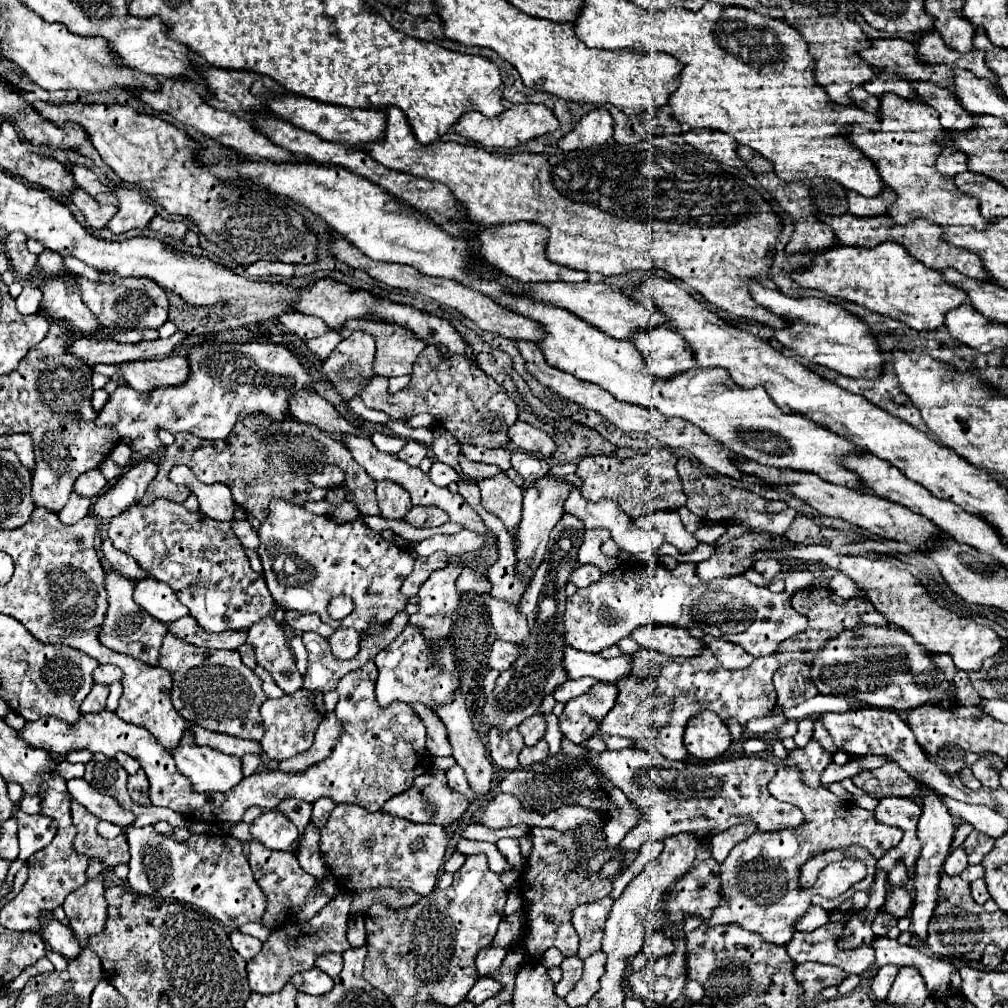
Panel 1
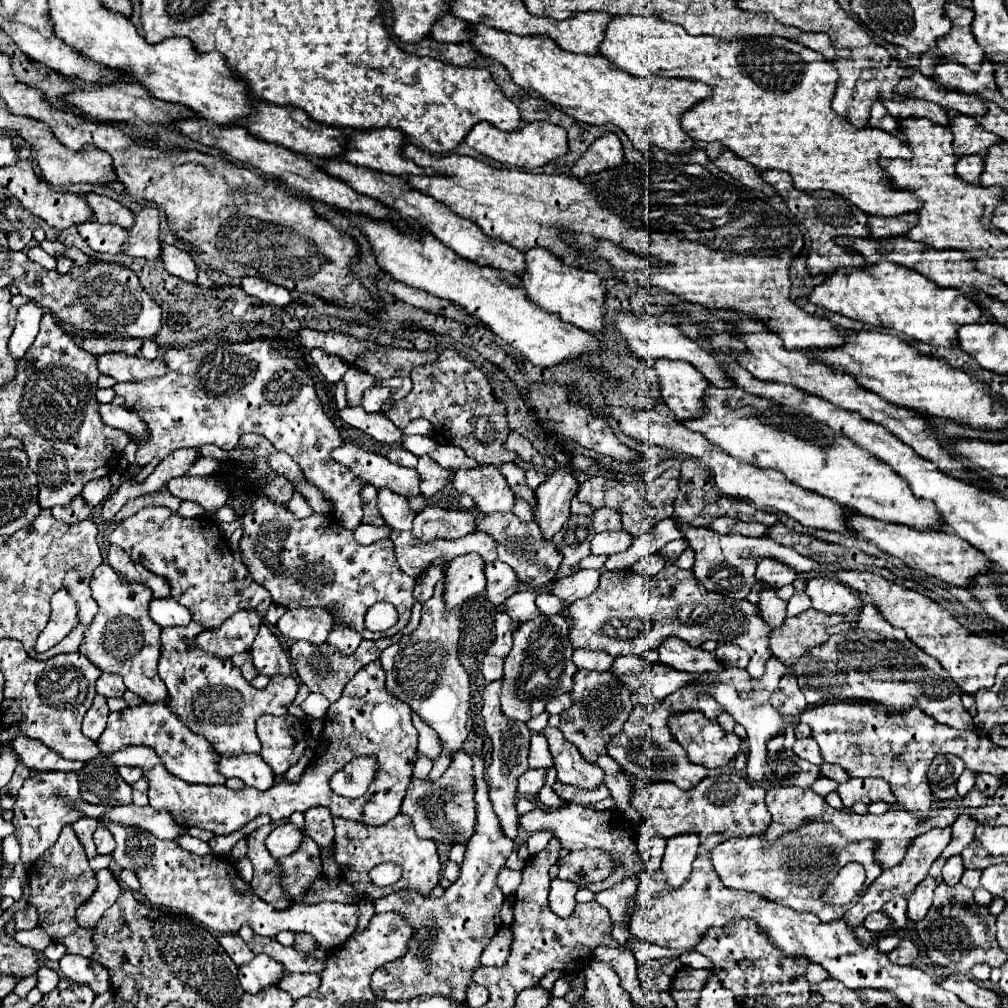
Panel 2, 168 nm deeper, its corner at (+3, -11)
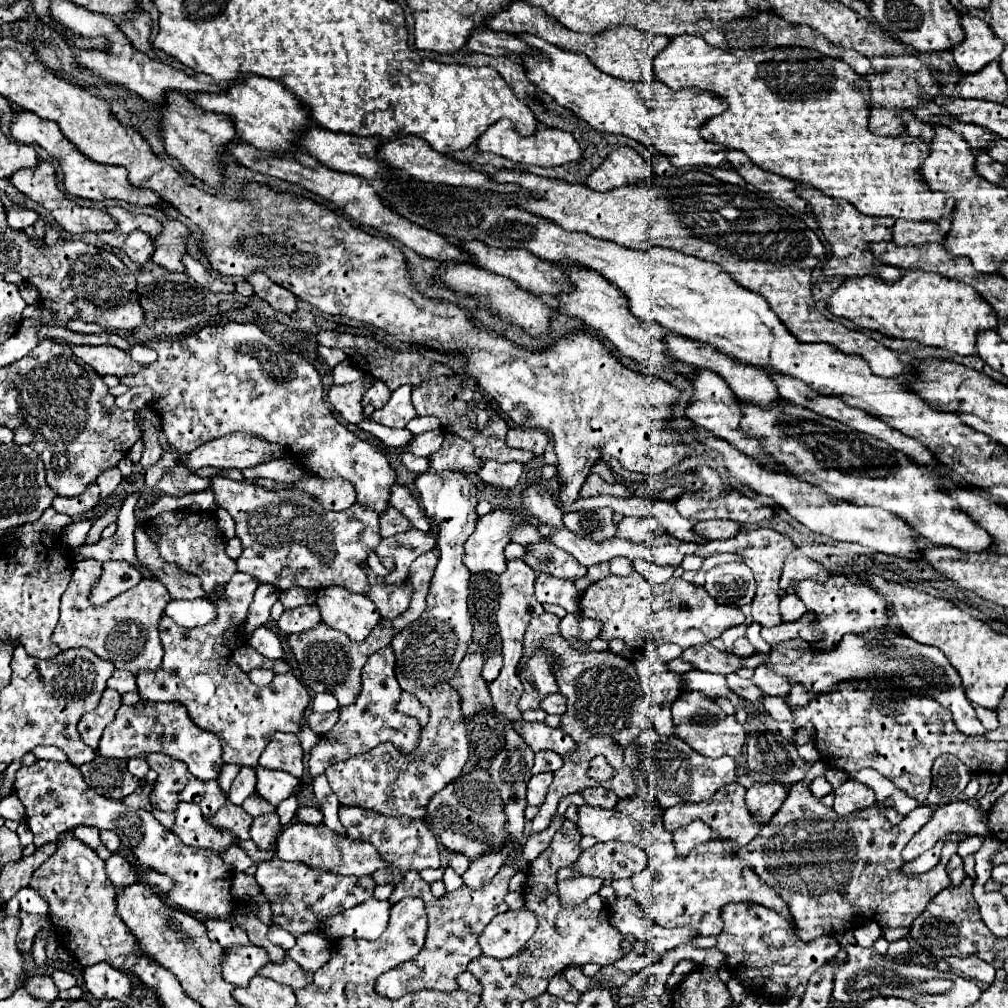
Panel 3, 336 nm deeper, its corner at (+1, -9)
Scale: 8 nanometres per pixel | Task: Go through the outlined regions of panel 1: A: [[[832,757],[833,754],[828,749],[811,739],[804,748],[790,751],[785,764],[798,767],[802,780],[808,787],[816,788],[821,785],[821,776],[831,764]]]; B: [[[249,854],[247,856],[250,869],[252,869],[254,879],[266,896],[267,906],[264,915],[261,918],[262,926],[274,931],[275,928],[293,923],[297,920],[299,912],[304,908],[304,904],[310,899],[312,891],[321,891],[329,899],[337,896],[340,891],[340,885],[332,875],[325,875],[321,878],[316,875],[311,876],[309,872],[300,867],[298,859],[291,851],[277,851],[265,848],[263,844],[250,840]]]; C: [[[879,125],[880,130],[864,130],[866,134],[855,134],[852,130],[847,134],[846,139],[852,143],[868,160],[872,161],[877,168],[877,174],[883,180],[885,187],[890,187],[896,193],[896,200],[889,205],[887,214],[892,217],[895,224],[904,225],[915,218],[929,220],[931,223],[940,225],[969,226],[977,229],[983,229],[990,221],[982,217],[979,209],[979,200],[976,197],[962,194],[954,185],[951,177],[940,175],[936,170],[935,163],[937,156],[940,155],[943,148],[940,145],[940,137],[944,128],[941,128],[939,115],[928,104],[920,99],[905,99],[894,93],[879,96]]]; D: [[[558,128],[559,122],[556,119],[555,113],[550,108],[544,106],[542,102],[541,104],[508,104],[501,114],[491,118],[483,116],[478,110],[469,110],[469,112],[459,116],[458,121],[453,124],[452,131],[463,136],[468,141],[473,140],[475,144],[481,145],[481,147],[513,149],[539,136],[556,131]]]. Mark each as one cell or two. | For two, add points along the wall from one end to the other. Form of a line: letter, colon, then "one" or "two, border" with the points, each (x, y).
A: one
B: one
C: one
D: one

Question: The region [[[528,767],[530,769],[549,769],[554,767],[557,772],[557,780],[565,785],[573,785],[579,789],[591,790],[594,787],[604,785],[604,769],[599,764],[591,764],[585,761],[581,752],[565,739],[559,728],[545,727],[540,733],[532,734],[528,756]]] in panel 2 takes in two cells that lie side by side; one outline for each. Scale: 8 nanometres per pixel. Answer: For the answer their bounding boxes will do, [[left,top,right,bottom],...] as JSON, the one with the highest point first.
[[540,727,604,790],[528,733,554,769]]

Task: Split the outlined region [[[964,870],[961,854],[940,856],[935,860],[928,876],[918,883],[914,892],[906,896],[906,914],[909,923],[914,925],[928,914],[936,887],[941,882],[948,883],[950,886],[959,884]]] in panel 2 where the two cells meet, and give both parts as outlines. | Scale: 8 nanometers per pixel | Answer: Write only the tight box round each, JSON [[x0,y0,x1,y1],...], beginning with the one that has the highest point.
[[942,854,965,886],[906,855,952,925]]

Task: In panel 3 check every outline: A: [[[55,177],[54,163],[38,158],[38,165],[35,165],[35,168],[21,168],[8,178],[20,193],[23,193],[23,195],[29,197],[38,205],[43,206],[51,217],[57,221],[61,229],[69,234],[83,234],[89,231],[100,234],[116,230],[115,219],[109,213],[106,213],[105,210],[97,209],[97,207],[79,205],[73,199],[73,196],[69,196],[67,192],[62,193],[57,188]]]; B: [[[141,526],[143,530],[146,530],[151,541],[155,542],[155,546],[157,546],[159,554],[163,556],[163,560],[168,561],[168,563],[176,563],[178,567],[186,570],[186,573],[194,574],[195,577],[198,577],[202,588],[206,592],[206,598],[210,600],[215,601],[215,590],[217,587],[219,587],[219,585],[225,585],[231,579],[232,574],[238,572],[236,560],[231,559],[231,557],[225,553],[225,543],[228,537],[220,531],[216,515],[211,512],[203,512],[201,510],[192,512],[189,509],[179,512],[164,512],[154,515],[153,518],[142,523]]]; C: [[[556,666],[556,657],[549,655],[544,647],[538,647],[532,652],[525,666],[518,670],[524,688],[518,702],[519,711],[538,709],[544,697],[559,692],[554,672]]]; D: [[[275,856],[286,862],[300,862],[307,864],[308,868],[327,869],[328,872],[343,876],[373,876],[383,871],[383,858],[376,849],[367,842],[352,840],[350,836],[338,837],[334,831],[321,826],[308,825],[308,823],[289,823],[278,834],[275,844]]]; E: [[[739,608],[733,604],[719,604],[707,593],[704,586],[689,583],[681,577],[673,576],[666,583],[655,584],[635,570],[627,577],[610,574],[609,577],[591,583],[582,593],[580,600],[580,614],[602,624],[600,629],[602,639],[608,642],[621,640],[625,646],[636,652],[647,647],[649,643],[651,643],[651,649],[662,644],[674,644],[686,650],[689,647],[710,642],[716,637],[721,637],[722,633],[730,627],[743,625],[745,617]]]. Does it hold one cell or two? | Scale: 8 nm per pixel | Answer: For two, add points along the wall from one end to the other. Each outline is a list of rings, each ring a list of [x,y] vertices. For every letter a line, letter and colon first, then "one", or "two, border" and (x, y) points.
A: one
B: one
C: one
D: one
E: one

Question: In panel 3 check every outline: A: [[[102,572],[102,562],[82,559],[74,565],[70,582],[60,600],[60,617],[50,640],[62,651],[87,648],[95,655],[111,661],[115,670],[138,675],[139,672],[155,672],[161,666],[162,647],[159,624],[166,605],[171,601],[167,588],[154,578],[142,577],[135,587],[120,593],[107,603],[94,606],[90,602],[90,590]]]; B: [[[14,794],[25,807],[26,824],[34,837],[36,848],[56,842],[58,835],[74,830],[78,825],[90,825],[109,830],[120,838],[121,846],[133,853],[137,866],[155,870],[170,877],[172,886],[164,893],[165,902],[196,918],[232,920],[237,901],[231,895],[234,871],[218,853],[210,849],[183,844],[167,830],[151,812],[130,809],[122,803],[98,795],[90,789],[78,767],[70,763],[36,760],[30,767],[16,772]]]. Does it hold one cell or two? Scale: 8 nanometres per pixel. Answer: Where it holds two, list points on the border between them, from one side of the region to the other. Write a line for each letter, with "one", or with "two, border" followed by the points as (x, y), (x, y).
A: one
B: one

